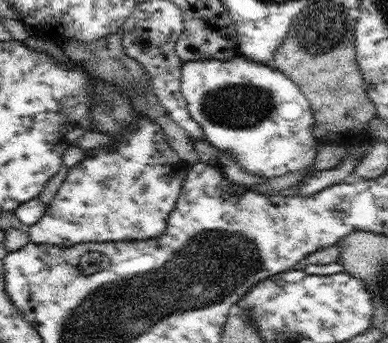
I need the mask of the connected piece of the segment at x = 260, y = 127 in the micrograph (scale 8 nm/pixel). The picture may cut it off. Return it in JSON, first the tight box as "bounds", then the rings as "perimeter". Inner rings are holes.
{"bounds":[180,53,320,179],"perimeter":[[[241,53],[229,62],[217,59],[185,62],[181,68],[180,90],[189,113],[203,129],[204,139],[219,151],[230,151],[245,171],[269,179],[314,165],[320,143],[313,135],[314,117],[309,100],[291,79],[273,69],[273,65],[255,63]]]}

